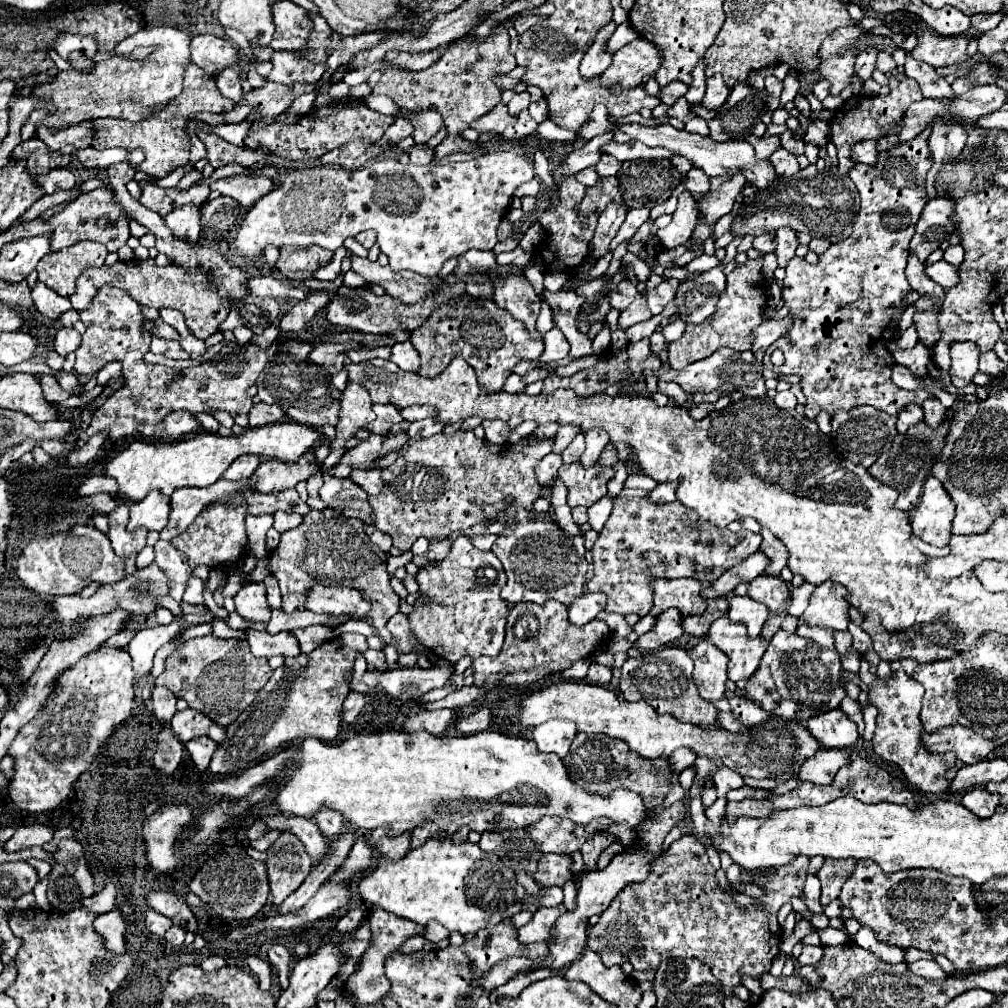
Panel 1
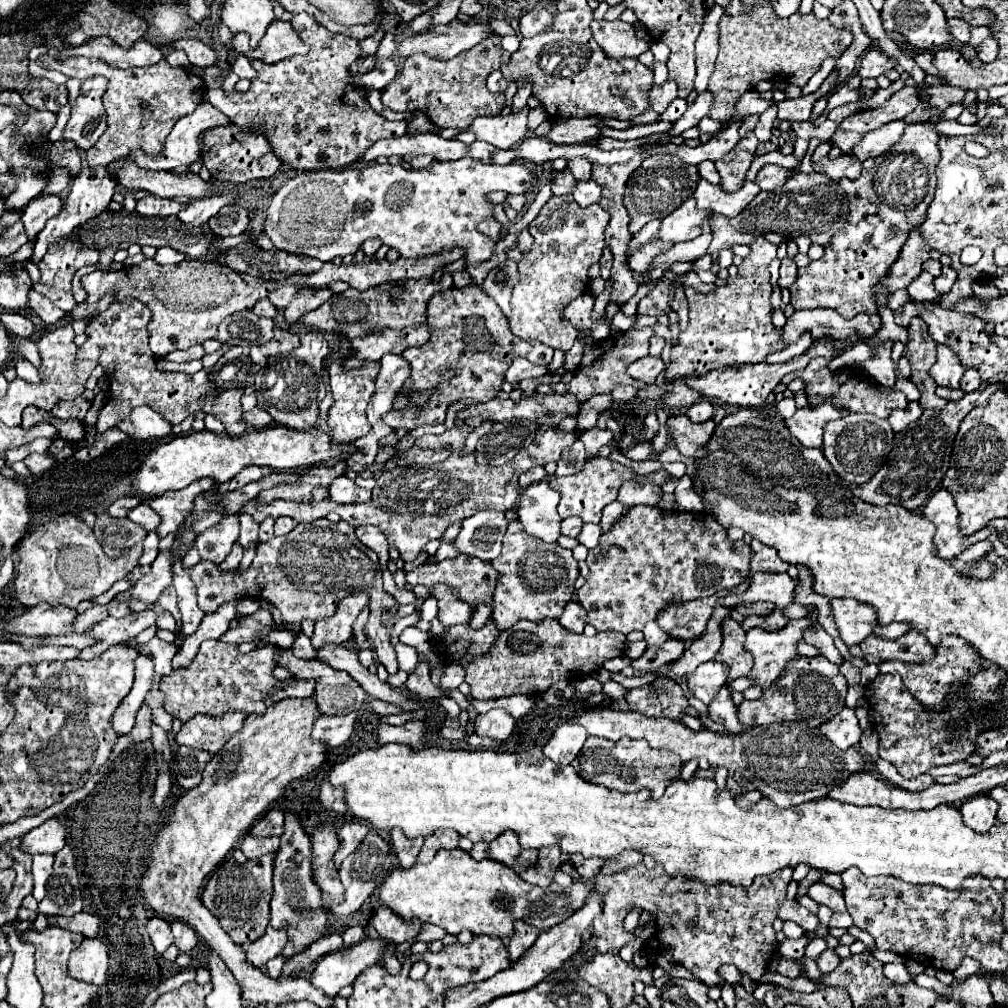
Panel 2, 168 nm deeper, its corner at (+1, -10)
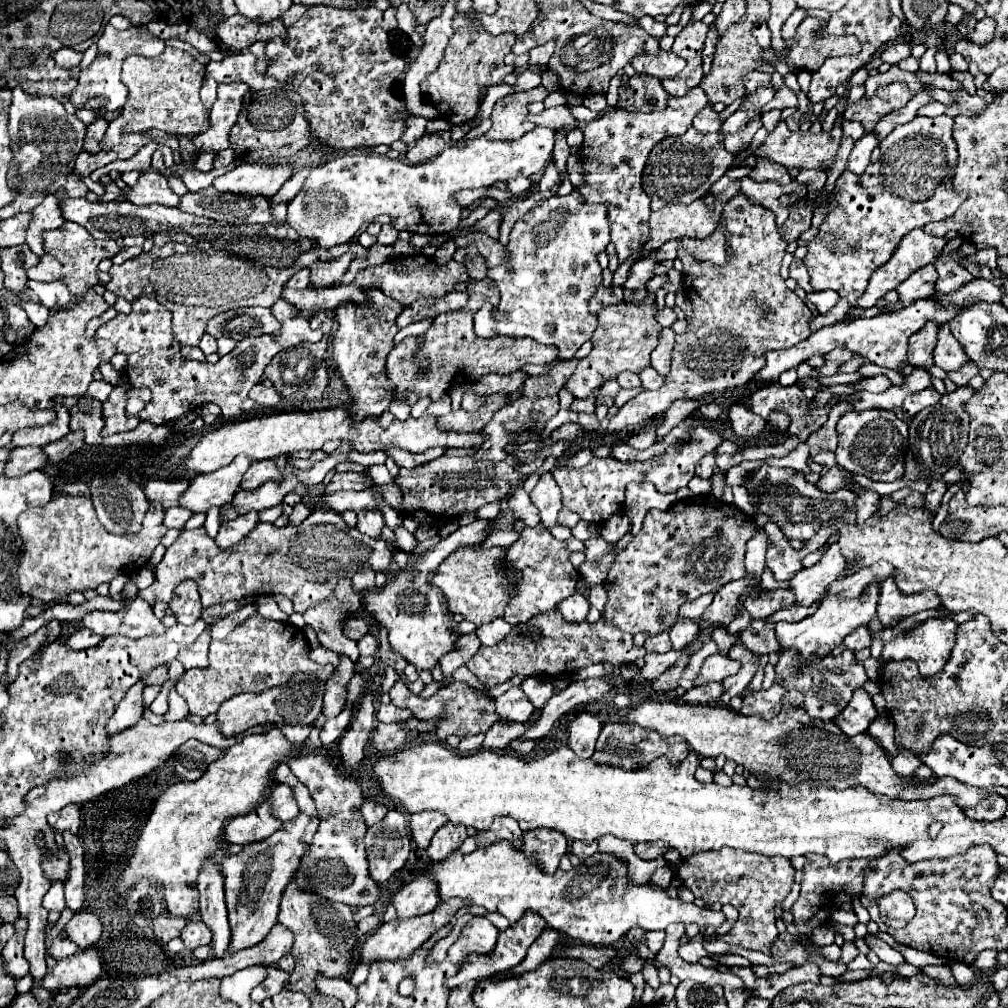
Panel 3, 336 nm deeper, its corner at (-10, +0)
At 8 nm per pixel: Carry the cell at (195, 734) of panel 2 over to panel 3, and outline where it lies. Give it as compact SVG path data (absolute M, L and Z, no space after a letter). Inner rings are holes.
M295 673L289 683L283 683L279 687L273 687L261 693L241 693L227 699L217 711L217 721L221 723L221 729L227 737L237 735L255 725L265 725L265 723L309 725L321 713L323 693L325 693L325 681L321 681L317 675Z

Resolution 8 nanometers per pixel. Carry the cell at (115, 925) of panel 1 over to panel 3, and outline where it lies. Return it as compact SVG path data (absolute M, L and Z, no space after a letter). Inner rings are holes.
M91 947L87 953L77 953L73 957L61 959L55 963L55 967L47 969L43 977L43 987L51 993L57 995L63 987L87 987L97 981L101 973L101 959L97 955L97 949Z

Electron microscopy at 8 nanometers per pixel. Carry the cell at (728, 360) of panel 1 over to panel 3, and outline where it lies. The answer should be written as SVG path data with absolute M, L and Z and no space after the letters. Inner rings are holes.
M921 299L921 301L915 301L915 305L909 305L907 309L899 309L899 311L893 311L893 313L885 313L885 315L879 315L879 317L873 317L873 319L855 319L855 321L841 321L841 323L835 323L831 327L823 327L819 329L817 333L811 333L801 345L795 345L791 349L783 349L783 351L771 351L767 353L767 365L755 375L755 383L759 385L769 385L769 383L775 383L779 379L779 375L791 367L797 367L799 363L807 361L811 355L823 355L823 353L829 353L831 349L843 345L847 347L849 351L857 353L857 355L863 355L867 359L871 359L875 365L883 365L883 367L889 367L889 369L897 369L901 367L901 363L907 363L905 361L905 349L907 349L907 339L917 333L927 321L933 321L935 325L945 325L949 323L955 315L959 313L959 307L955 305L939 305L939 301L933 301L933 299Z

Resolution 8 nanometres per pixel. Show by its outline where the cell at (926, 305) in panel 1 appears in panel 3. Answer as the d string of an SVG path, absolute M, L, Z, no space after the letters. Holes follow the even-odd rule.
M927 323L919 333L915 333L909 339L909 349L907 349L907 361L915 367L931 367L933 365L933 347L935 347L935 337L937 337L937 325Z

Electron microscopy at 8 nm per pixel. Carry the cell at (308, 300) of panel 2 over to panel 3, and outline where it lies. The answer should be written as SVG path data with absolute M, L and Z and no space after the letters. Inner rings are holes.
M345 253L337 259L311 265L311 285L313 285L313 289L331 287L331 283L335 283L335 279L341 279L345 275L345 271L347 271L349 263L353 261L353 257L355 257L353 253Z

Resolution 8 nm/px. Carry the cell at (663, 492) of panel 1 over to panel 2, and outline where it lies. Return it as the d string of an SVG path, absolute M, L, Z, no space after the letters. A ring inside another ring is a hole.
M688 475L678 479L676 491L674 491L674 507L678 511L700 511L702 509L700 495L692 489L692 481Z

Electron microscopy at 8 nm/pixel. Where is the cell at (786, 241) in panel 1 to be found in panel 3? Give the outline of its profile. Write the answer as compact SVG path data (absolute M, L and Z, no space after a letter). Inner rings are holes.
M793 259L793 263L789 267L790 277L793 278L799 287L805 289L805 293L811 293L811 285L809 285L809 273L807 273L807 267L803 265L801 259Z

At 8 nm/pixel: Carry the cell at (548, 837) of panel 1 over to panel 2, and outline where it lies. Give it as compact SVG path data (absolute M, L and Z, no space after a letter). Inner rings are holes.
M504 831L500 837L496 837L496 841L492 841L488 845L488 851L486 851L486 857L488 859L494 859L494 861L500 861L504 865L508 865L510 869L514 869L516 873L528 869L528 867L534 867L534 859L530 859L530 853L526 853L518 841L512 837L510 831Z

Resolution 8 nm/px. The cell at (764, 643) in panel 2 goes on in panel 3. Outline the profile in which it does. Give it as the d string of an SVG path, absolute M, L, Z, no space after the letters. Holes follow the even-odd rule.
M877 579L873 583L867 585L867 595L863 593L861 597L855 599L843 599L843 597L827 597L821 601L819 609L805 617L799 623L777 623L775 631L777 631L777 639L781 643L783 649L799 649L801 659L809 659L813 653L817 653L819 657L829 655L837 645L843 643L843 639L853 633L859 625L867 625L871 621L871 617L877 611L877 601L879 601L879 585L883 579Z

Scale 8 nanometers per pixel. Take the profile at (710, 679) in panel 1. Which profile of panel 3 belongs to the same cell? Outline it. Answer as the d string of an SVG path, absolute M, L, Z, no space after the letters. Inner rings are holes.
M715 653L703 661L701 671L695 679L695 685L703 685L709 681L723 681L727 675L735 675L737 671L739 671L739 661L733 661L721 653Z

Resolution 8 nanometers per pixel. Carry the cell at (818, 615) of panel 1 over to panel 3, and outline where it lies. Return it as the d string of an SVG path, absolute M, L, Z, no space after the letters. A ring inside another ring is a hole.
M889 577L881 585L877 615L879 615L881 623L885 627L889 627L895 617L909 617L909 615L915 615L919 611L937 609L937 607L941 607L941 599L935 591L925 589L919 593L905 595L903 591L899 591L895 581Z

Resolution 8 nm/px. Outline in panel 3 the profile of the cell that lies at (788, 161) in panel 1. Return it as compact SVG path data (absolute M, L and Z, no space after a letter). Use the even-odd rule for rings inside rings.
M763 157L757 159L757 165L751 169L749 177L753 181L779 181L779 183L787 183L791 181L787 169L779 163L773 163L773 161L767 161Z

